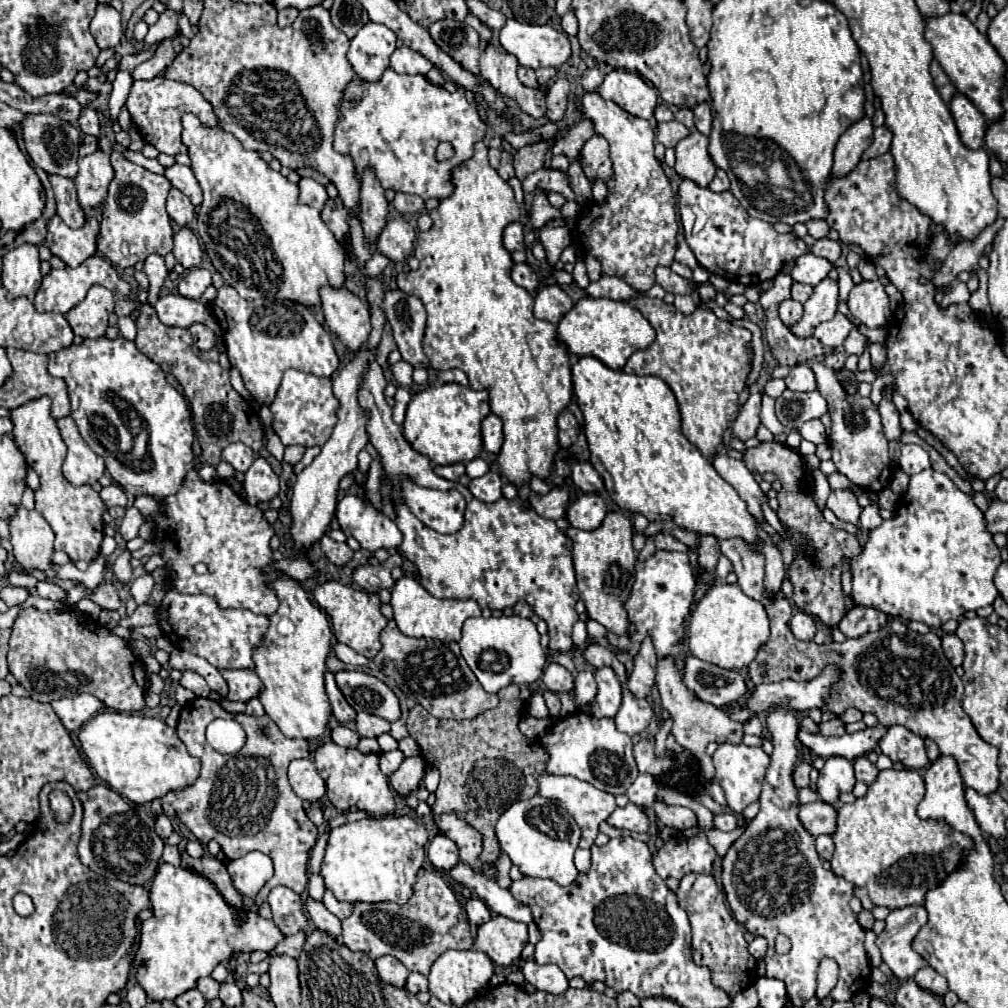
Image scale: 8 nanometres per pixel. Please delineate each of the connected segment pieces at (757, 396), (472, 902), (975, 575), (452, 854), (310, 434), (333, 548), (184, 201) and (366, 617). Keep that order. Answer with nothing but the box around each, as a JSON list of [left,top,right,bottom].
[[733,392,763,442],[465,896,491,926],[851,468,999,628],[427,834,461,872],[271,370,339,446],[319,536,353,566],[167,188,195,226],[313,582,387,660]]

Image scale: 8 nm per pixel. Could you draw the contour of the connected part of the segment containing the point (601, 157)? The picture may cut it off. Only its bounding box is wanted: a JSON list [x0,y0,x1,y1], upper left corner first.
[581,136,613,184]

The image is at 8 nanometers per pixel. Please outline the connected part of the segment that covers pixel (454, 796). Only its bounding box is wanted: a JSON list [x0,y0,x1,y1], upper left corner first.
[407,684,547,864]

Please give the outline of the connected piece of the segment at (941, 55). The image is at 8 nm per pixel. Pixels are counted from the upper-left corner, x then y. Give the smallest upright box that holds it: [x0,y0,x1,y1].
[925,12,1005,122]

